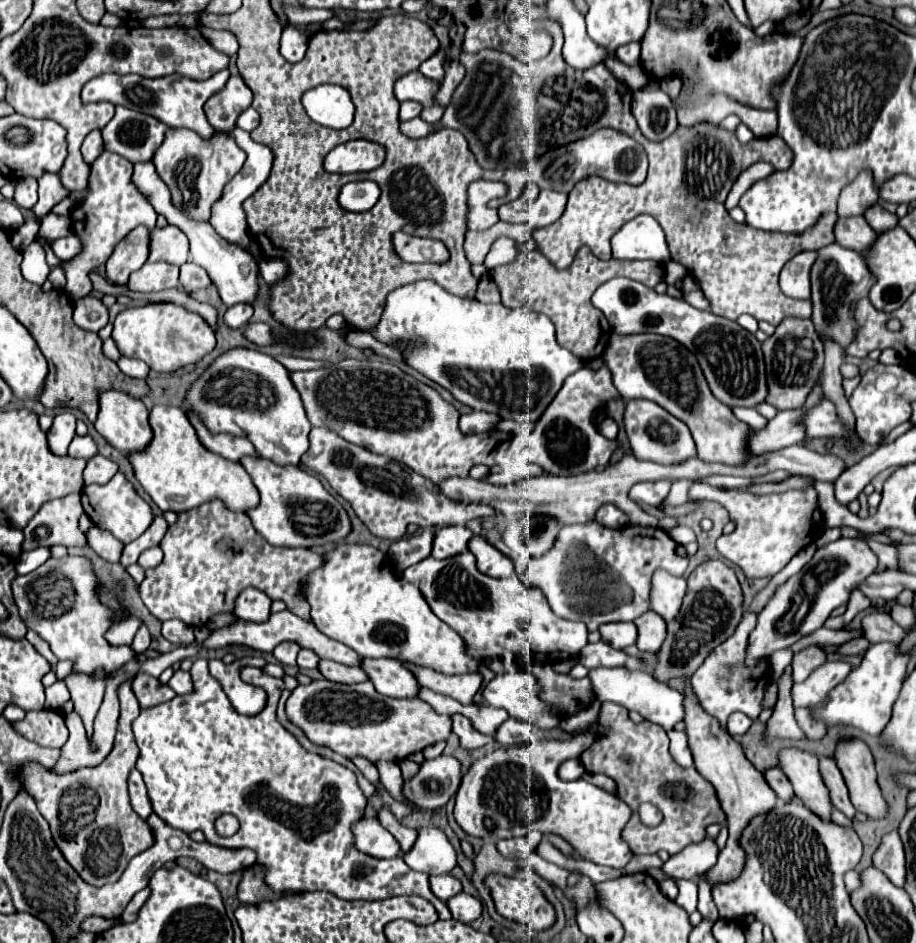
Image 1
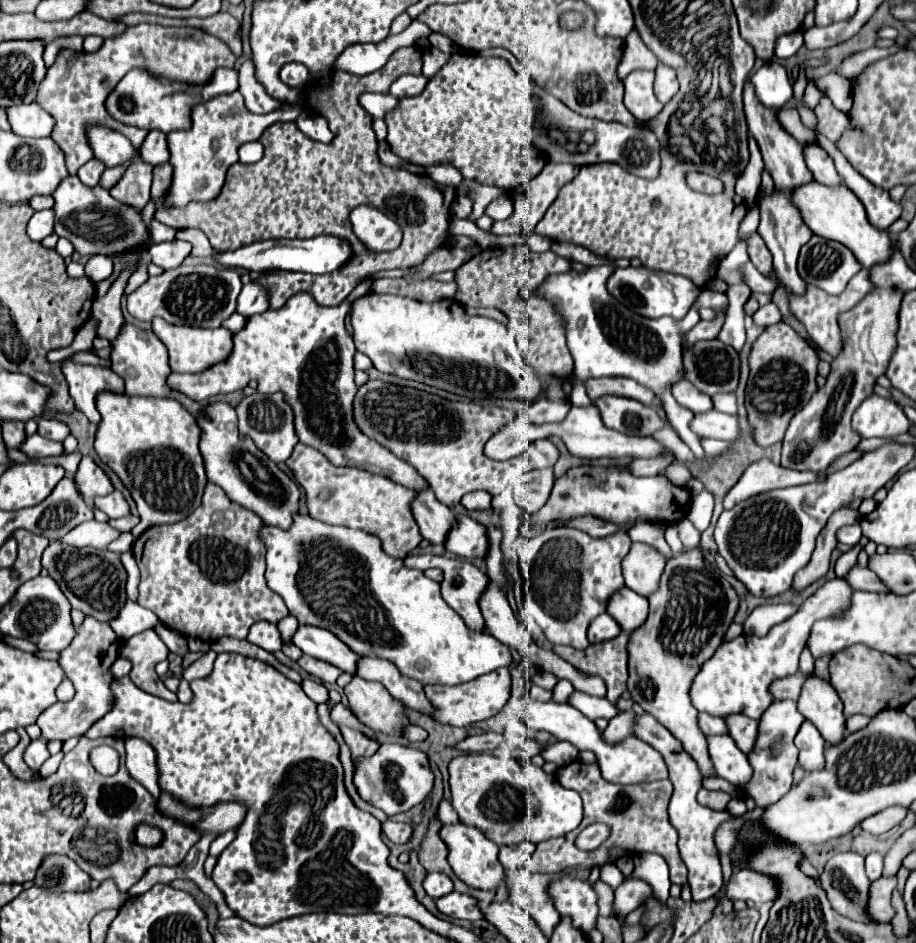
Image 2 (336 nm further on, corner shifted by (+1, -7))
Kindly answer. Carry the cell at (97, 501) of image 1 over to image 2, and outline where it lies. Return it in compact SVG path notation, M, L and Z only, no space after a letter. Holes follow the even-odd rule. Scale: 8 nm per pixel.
M113 490L107 496L97 496L93 500L93 506L99 508L99 510L103 510L109 518L129 516L129 504L127 504L127 500L123 498L123 494L119 490Z

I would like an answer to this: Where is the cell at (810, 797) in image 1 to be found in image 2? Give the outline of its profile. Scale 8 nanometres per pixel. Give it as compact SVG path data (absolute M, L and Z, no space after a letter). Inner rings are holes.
M725 716L725 720L729 736L735 740L741 752L749 754L757 738L757 720L751 720L747 716Z

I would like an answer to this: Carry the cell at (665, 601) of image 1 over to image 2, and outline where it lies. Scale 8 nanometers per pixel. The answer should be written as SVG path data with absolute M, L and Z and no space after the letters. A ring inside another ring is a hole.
M633 544L629 554L623 558L625 584L641 596L649 596L657 590L659 578L665 568L665 556L647 544Z

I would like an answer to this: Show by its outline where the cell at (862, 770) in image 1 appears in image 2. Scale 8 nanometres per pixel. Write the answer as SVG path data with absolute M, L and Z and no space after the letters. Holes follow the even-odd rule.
M809 674L803 682L803 694L799 694L797 700L799 712L815 724L815 728L821 732L827 744L837 744L845 736L845 716L843 716L843 704L835 688L815 676Z

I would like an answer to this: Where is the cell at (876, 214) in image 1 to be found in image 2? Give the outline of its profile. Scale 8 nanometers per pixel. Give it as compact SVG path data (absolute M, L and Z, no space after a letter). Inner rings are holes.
M807 142L803 146L803 156L805 156L805 164L811 170L813 178L821 184L827 186L835 186L841 184L841 176L835 170L835 164L831 160L831 156L827 156L827 152L823 152L823 148L815 142Z

